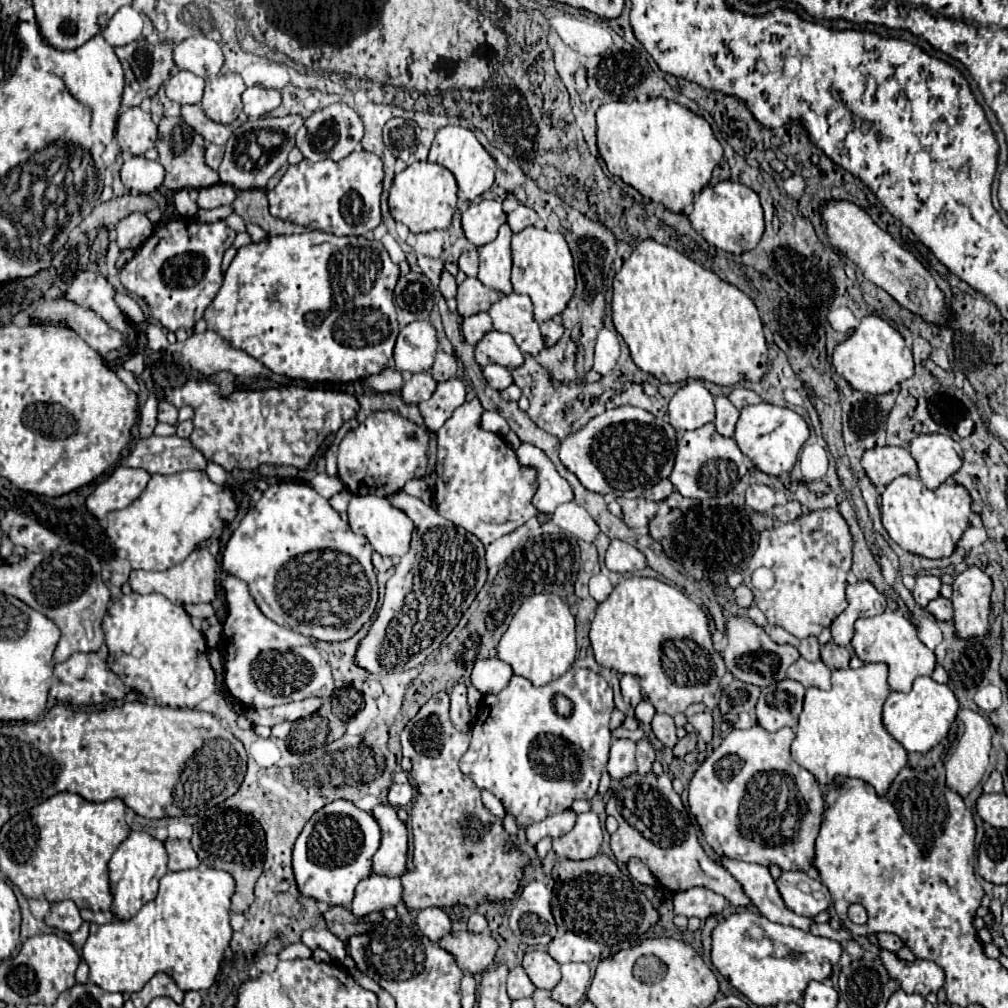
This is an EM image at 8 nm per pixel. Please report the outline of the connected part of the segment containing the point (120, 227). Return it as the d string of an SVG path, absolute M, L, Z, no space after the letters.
M145 213L129 215L117 223L117 245L121 251L137 249L151 233L153 225Z

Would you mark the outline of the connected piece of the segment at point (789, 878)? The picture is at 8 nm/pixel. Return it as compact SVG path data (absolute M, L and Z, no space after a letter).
M787 871L775 881L785 907L797 915L815 917L831 905L829 889L803 871Z

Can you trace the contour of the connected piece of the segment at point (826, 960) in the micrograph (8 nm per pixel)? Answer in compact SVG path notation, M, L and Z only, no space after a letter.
M757 911L733 913L713 929L711 961L729 983L751 1003L769 1007L777 1003L793 1003L803 997L809 981L825 981L831 977L833 965L841 957L837 941L817 937L795 927L769 921Z

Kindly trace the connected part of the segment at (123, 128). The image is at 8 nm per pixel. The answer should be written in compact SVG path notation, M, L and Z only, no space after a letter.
M129 107L119 113L117 119L117 143L125 153L143 155L147 149L155 147L157 125L151 119L151 113L145 113L141 107Z

